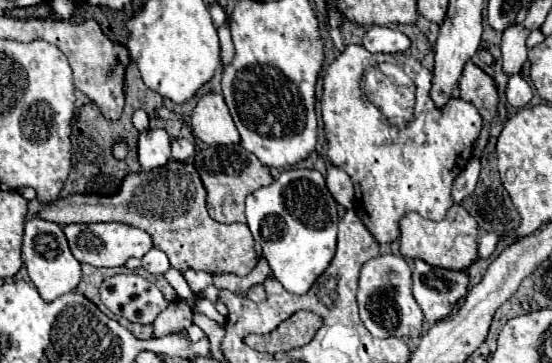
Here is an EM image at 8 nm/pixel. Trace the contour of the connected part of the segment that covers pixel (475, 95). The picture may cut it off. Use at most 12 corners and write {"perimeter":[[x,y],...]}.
{"perimeter":[[467,62],[459,96],[483,116],[473,156],[481,158],[499,104],[497,84]]}

